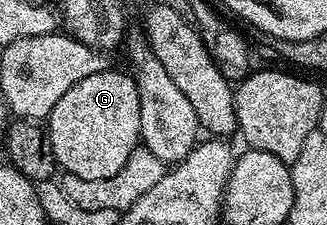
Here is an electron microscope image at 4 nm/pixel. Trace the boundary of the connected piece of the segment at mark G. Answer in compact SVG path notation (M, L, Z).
M123 71L92 73L92 77L76 81L56 101L48 120L48 134L55 164L65 174L84 177L84 181L116 177L124 169L124 161L140 146L140 97L133 74Z

